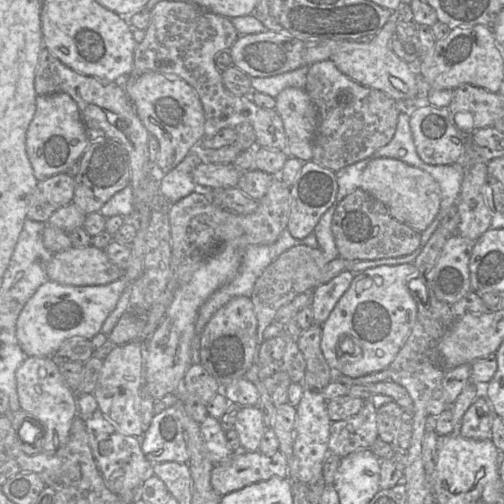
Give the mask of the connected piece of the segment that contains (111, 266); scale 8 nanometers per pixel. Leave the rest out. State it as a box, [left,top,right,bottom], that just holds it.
[46,245,123,286]

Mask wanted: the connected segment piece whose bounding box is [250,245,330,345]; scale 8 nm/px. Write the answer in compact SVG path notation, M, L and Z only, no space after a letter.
M306 245L291 247L277 257L255 282L250 299L254 305L257 317L257 339L259 345L264 341L264 330L274 322L276 312L285 304L291 302L297 295L313 291L320 283L322 269L330 262L327 255L319 248Z

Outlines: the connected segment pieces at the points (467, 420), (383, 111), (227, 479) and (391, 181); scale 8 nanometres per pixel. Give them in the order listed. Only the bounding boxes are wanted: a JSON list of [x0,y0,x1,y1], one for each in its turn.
[[460,397,494,440],[304,59,400,172],[211,450,289,496],[360,158,441,233]]

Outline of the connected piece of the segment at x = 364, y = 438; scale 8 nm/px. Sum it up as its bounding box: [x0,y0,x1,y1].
[328,399,378,458]

